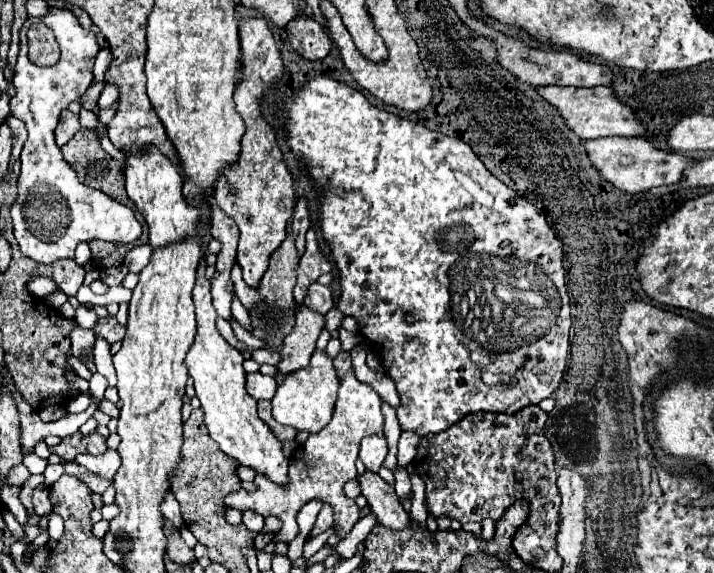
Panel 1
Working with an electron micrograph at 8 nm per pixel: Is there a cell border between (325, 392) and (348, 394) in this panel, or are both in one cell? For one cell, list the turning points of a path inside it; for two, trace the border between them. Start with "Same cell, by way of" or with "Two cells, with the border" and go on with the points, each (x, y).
Two cells, with the border (310, 434), (323, 430), (332, 419), (339, 390), (339, 378), (335, 373), (333, 359)

